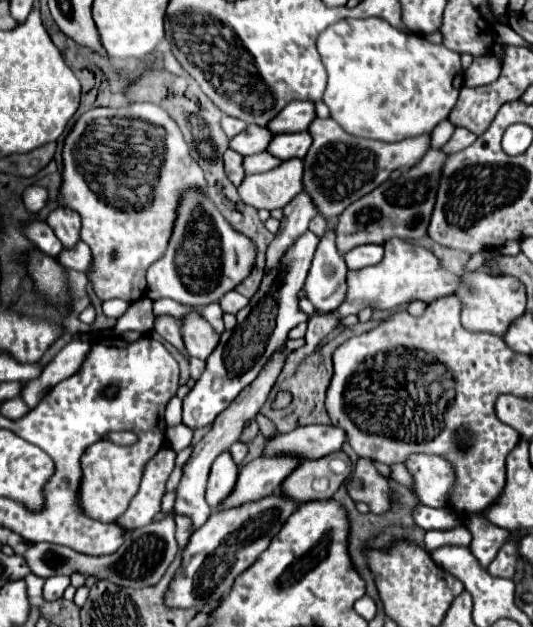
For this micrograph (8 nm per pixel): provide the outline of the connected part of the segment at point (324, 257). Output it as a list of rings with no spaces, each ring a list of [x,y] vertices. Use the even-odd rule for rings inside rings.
[[[332,231],[320,239],[302,291],[318,311],[332,311],[344,301],[346,263],[336,249]]]

